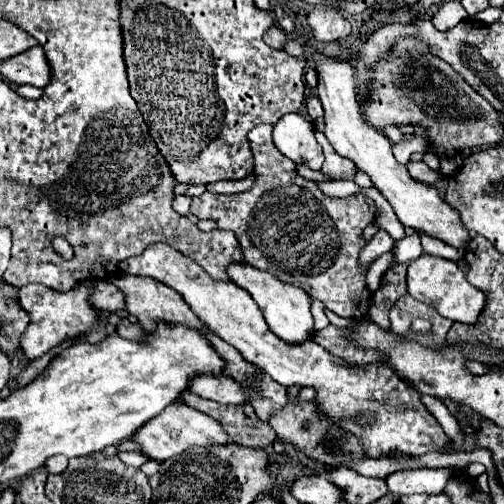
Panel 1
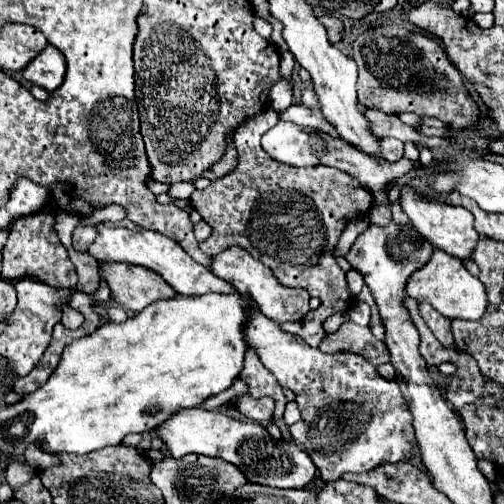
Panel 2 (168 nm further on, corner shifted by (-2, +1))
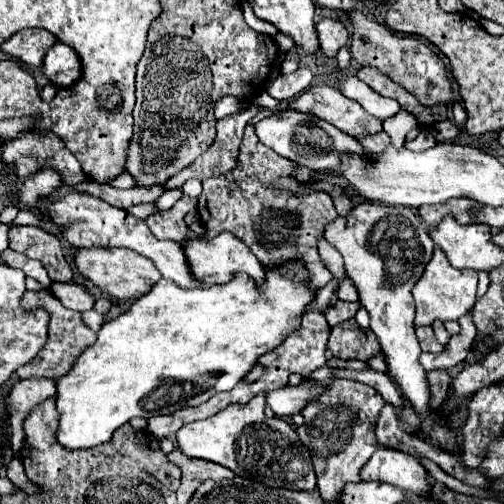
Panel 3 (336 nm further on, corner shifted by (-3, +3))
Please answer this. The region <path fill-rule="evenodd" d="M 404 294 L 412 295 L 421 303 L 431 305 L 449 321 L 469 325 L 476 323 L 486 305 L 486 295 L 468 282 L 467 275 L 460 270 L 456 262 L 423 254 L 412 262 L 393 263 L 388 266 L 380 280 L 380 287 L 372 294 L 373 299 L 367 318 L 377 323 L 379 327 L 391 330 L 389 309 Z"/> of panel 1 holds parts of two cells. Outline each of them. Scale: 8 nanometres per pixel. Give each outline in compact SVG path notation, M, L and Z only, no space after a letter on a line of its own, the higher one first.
M423 254L409 262L407 268L407 294L426 305L431 305L449 321L469 325L476 323L486 305L483 291L468 282L467 275L456 262L434 255Z
M409 262L393 263L382 275L380 287L372 294L370 310L367 318L379 327L391 330L389 309L399 297L407 294L407 268Z

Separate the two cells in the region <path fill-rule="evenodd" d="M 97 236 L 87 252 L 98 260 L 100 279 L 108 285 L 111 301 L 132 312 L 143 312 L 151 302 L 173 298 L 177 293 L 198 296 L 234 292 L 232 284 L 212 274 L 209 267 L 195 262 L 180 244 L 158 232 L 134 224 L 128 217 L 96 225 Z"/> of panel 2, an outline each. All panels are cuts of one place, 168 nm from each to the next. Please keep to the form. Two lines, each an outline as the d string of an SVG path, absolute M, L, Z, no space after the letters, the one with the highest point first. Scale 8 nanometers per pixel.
M128 217L115 222L101 222L96 225L96 228L96 239L88 245L87 252L98 261L126 262L153 270L160 274L175 292L185 294L185 296L209 293L228 294L235 291L232 284L216 277L209 267L195 262L180 244L158 232L134 224Z
M98 261L100 279L108 285L111 301L132 312L143 312L151 302L173 298L175 290L160 274L126 262Z

